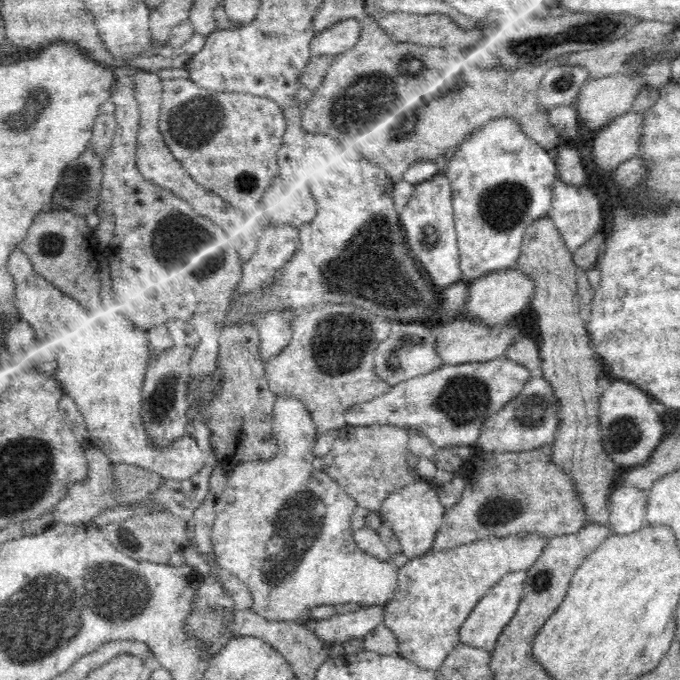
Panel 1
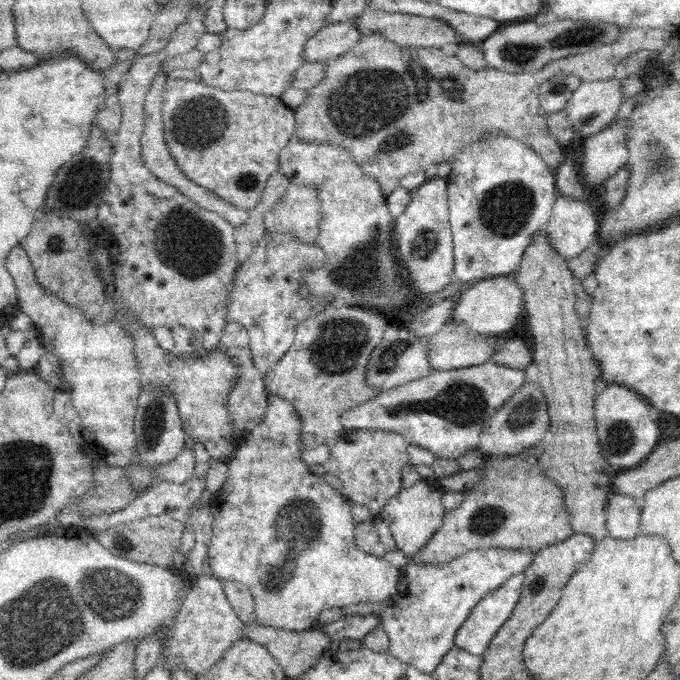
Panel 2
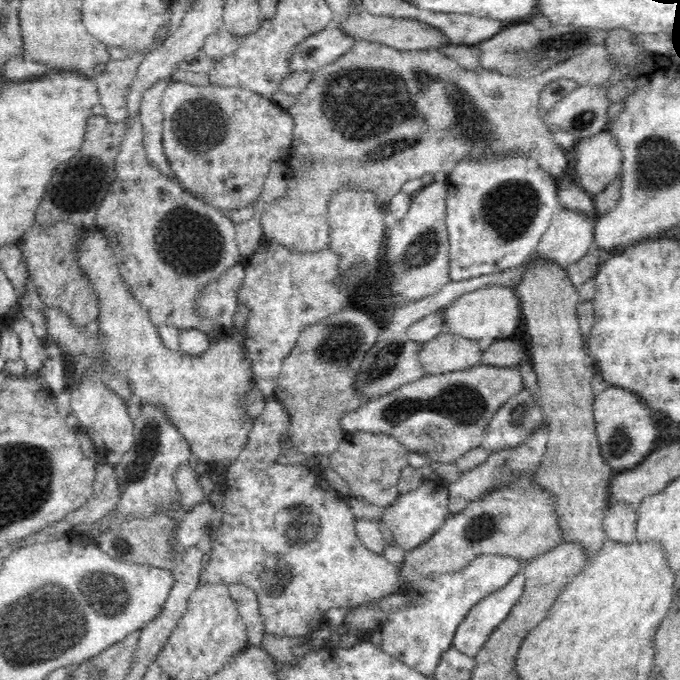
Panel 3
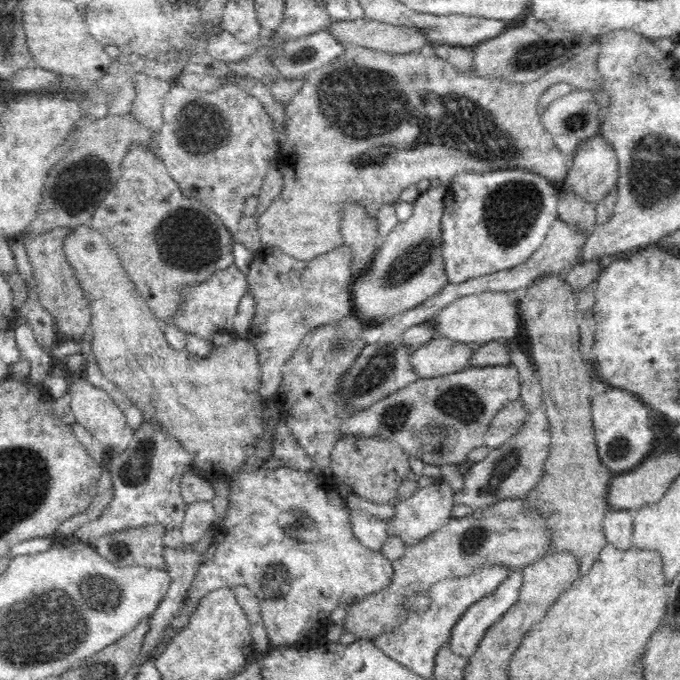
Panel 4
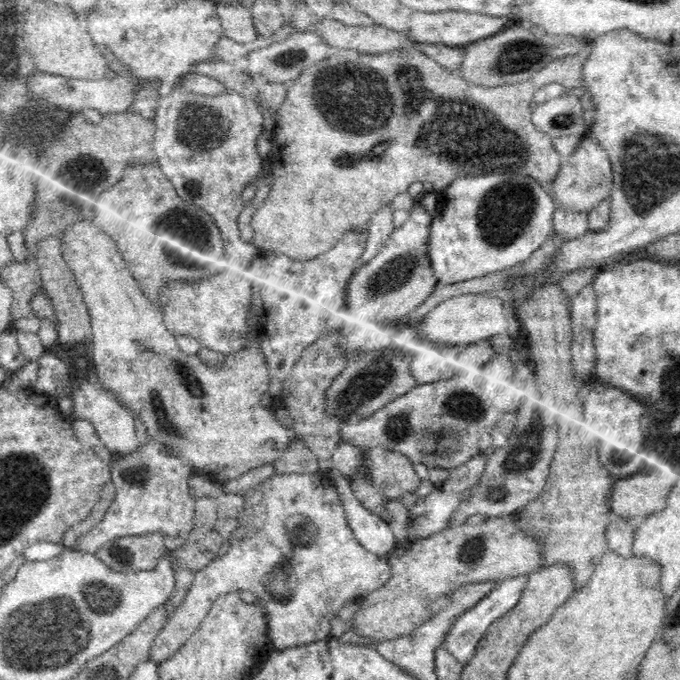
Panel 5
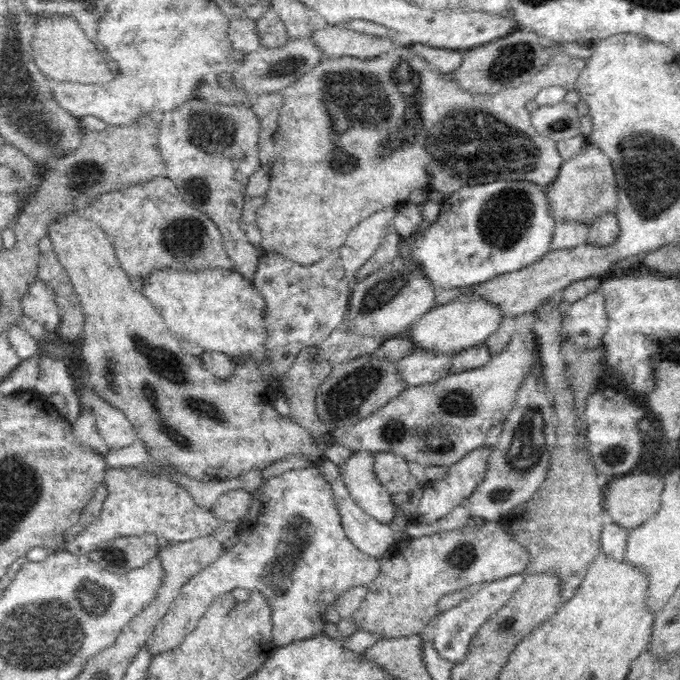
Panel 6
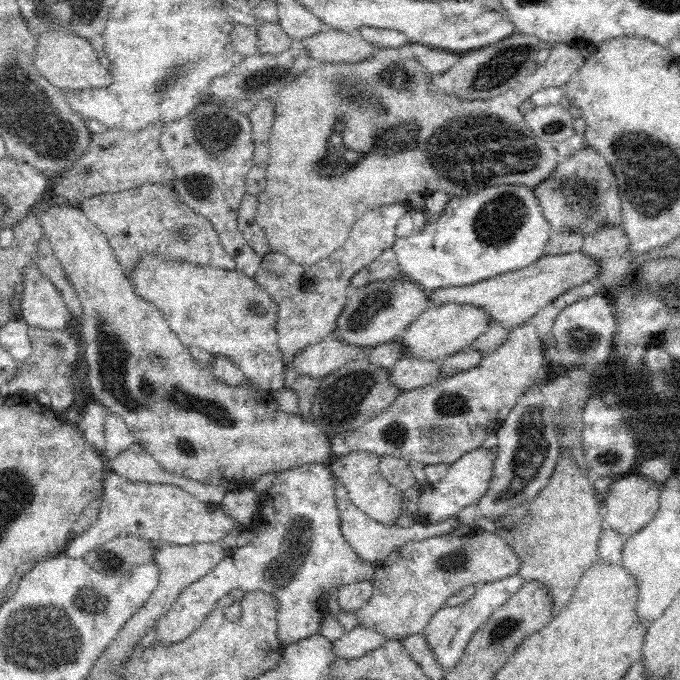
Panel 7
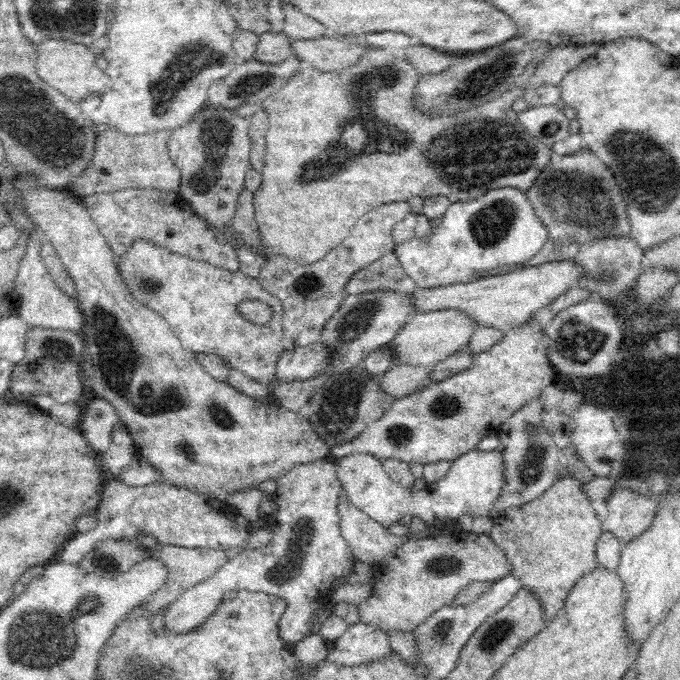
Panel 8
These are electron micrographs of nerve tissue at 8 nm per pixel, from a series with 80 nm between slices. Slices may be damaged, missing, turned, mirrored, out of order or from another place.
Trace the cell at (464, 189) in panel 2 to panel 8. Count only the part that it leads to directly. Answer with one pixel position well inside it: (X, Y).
(500, 229)

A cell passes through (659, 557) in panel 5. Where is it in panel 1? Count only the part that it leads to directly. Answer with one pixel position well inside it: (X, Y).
(679, 500)

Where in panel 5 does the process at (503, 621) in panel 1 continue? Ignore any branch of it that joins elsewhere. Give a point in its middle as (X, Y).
(468, 630)

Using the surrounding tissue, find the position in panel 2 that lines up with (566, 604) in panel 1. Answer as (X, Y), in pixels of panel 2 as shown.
(563, 606)

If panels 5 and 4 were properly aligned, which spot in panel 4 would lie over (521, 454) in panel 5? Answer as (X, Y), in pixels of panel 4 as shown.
(517, 452)

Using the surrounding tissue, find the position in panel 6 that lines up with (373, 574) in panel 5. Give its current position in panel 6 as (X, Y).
(369, 572)

